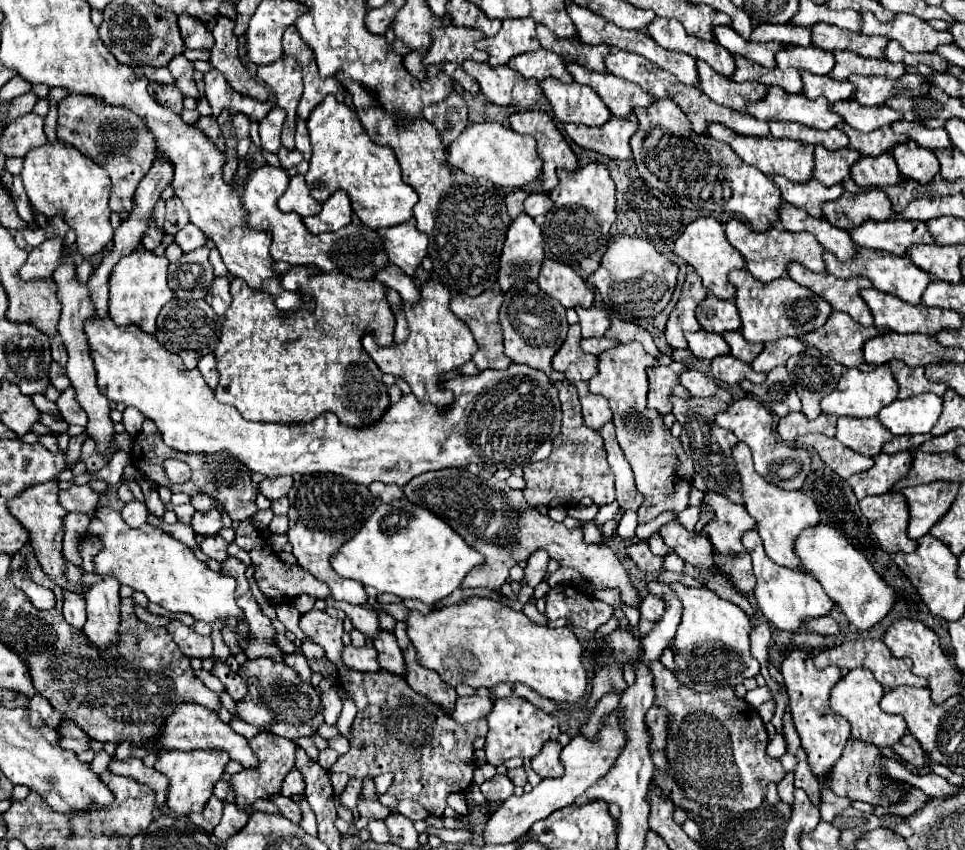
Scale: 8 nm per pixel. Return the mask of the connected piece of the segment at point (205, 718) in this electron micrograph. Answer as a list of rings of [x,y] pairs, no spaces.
[[[184,703],[178,705],[172,713],[172,717],[166,721],[166,727],[162,729],[162,735],[158,737],[158,745],[164,751],[178,749],[178,751],[192,751],[192,749],[212,749],[212,751],[226,751],[232,761],[238,761],[244,769],[258,767],[258,757],[250,749],[248,741],[232,731],[230,725],[222,723],[220,717],[214,711],[208,711],[206,707]]]

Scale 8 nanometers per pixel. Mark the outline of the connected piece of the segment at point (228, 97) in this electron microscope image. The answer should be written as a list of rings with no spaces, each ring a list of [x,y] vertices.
[[[208,71],[204,75],[206,81],[206,99],[212,105],[212,115],[218,117],[222,109],[230,109],[236,113],[246,113],[252,121],[260,121],[272,107],[270,103],[252,101],[250,97],[234,91],[220,71]]]

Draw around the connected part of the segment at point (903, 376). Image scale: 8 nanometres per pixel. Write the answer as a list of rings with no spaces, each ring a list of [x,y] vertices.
[[[890,361],[888,363],[898,385],[900,385],[900,393],[898,399],[908,399],[920,393],[936,393],[936,395],[944,395],[944,391],[948,389],[948,385],[942,383],[932,383],[924,377],[924,367],[908,367],[902,361]]]

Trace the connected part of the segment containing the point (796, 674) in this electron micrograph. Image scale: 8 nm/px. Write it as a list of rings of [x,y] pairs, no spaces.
[[[794,649],[784,659],[784,663],[780,667],[780,673],[784,677],[786,691],[790,695],[790,713],[792,713],[796,731],[800,735],[802,747],[808,753],[810,769],[814,773],[814,777],[820,783],[824,783],[826,777],[828,777],[828,771],[840,759],[842,749],[844,749],[844,745],[850,739],[850,723],[830,709],[830,689],[840,681],[842,671],[838,667],[816,669],[810,653],[806,655],[806,651],[802,651],[802,649]]]

